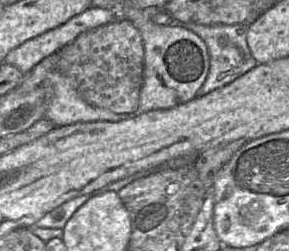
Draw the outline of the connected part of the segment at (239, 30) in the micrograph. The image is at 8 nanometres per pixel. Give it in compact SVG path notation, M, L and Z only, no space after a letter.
M195 23L181 25L186 26L204 40L210 55L209 73L196 97L204 96L217 88L233 82L258 64L247 43L248 25L200 25Z

